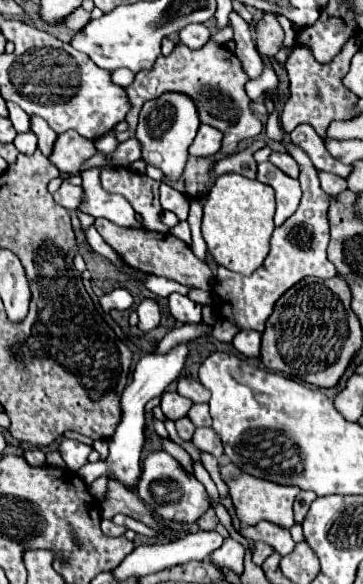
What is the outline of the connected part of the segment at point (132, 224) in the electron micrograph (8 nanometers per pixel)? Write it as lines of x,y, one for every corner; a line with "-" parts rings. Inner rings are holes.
88,168
82,170
82,188
86,192
86,204
82,204
80,208
84,212
90,212
96,218
108,218
110,222
118,224
118,226
126,226
126,228
144,228
140,224
140,220
136,218
134,208
126,202
124,196
116,196
116,194
108,194
102,190
100,186
100,172
102,168

